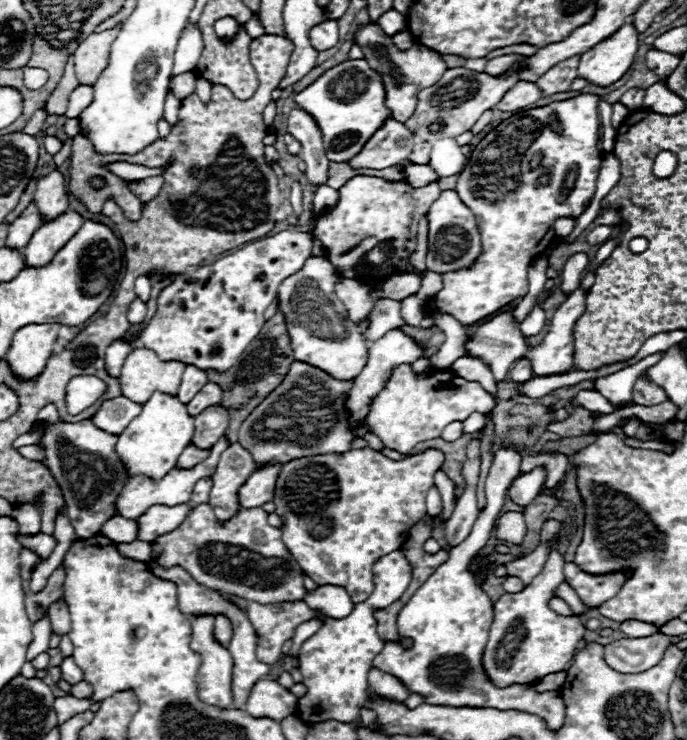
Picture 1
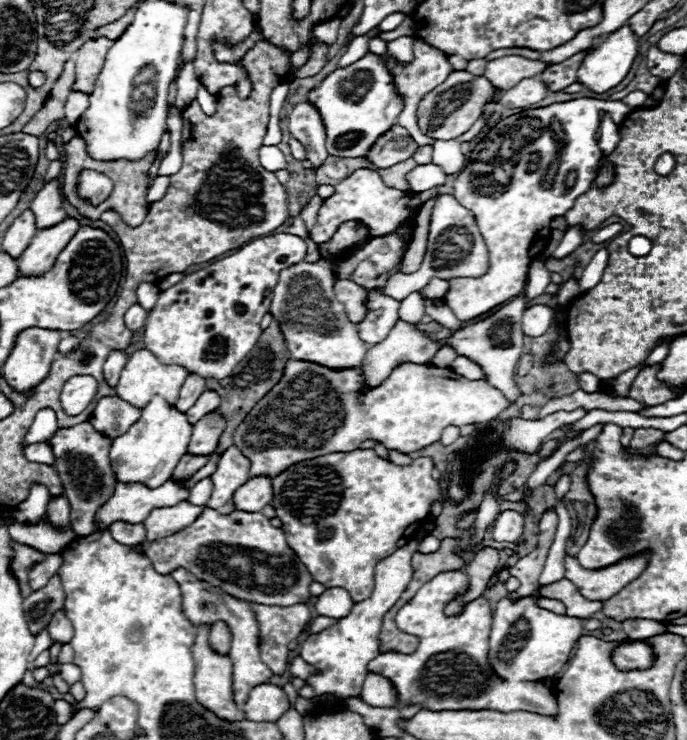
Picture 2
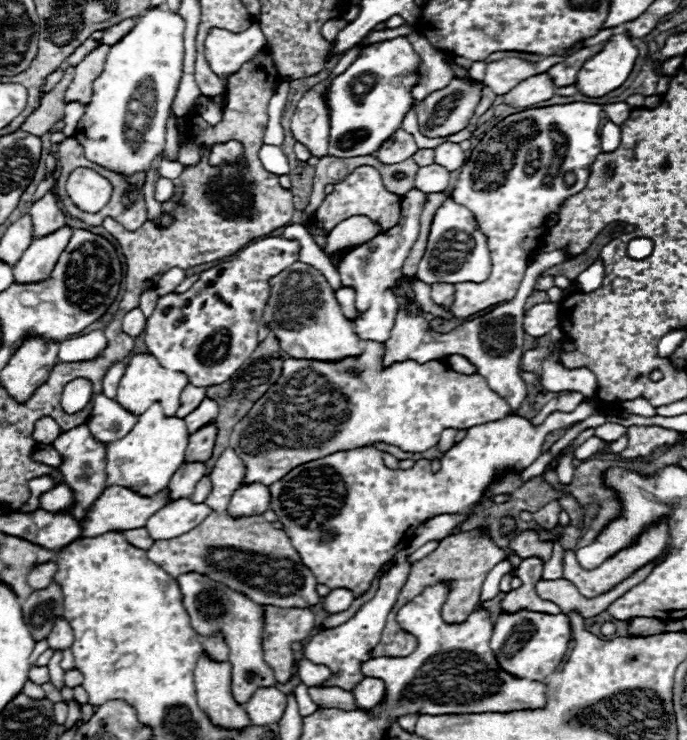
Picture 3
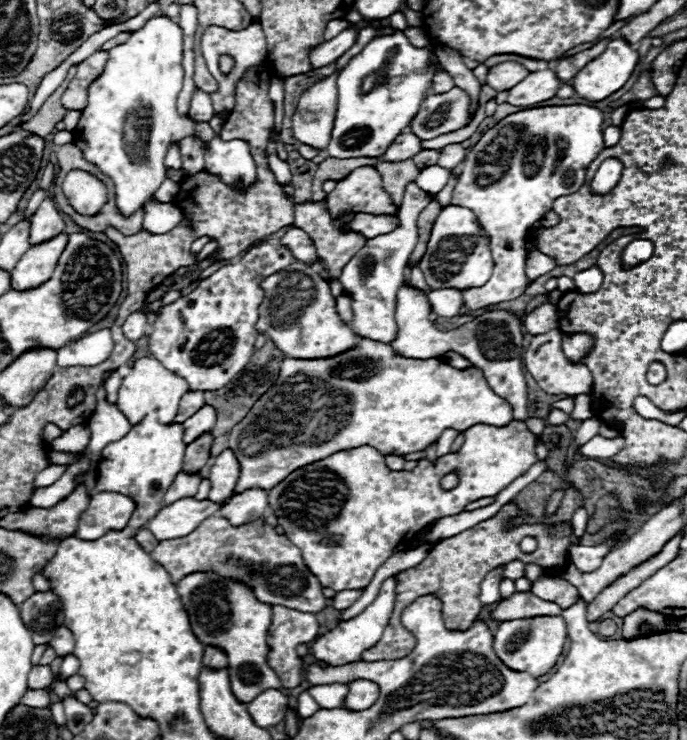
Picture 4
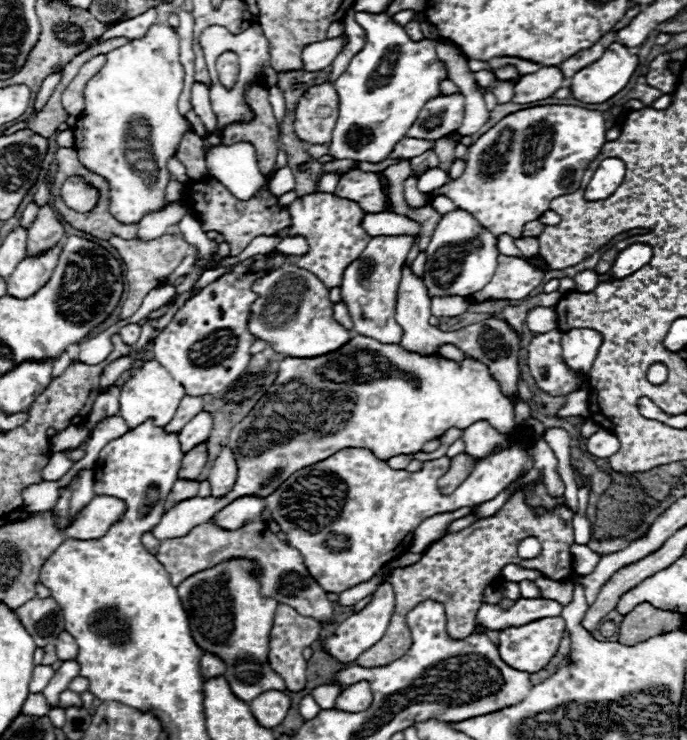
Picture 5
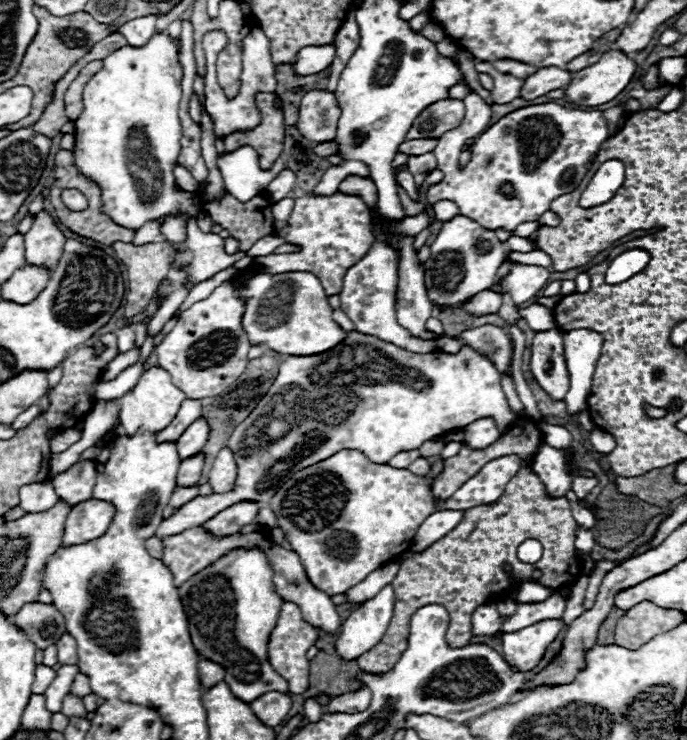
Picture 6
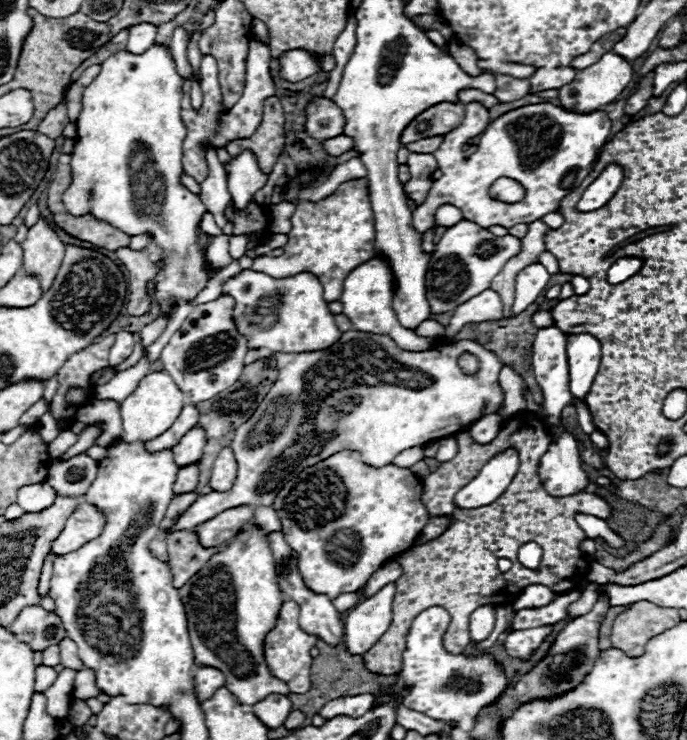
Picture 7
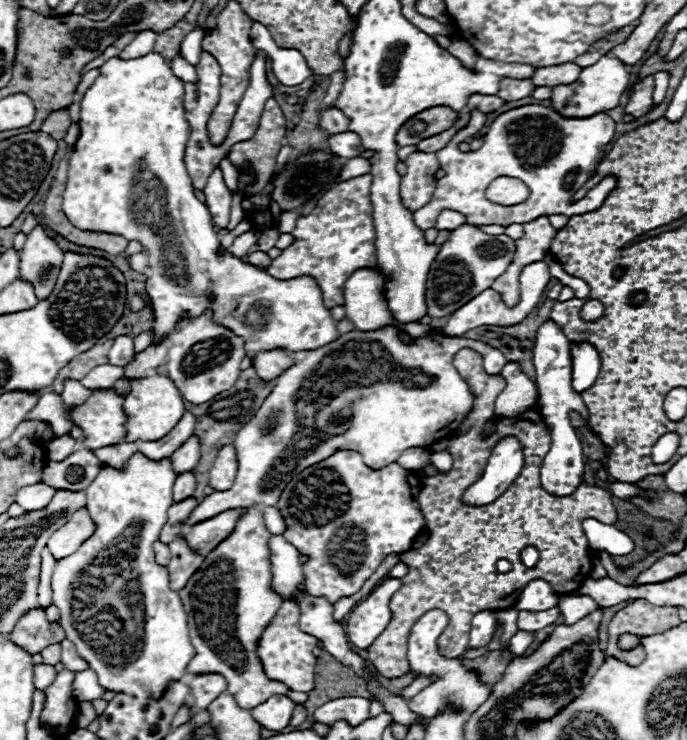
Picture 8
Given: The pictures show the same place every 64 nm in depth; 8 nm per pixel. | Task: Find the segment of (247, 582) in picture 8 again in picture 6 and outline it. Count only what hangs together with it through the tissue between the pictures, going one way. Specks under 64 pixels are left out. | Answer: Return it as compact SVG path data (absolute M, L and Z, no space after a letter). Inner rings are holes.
M234 548L228 554L224 554L222 558L218 558L214 564L206 566L202 572L194 574L190 580L186 580L186 584L182 584L178 588L184 610L188 614L190 636L192 636L192 644L194 644L196 652L200 656L220 664L222 668L226 668L224 682L230 686L232 694L246 704L254 702L258 696L262 696L266 692L288 694L288 682L272 670L268 656L266 656L268 638L276 626L276 618L278 618L280 606L282 606L282 598L276 594L274 584L272 584L272 574L274 572L270 568L270 562L260 548L250 548L250 550Z

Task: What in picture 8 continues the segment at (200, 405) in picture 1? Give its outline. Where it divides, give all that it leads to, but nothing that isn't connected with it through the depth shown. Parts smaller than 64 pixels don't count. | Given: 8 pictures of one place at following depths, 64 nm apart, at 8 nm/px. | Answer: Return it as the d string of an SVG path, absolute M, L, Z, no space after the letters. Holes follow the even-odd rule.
M192 436L184 446L180 446L172 460L172 468L176 472L176 476L180 476L182 472L192 472L200 460L200 442L196 436Z

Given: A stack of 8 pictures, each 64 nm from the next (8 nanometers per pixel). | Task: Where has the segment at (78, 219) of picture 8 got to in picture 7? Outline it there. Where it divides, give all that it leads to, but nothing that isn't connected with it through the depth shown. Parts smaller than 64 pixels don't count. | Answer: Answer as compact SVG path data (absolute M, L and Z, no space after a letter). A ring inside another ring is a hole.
M154 44L144 54L130 54L122 50L104 60L100 74L84 90L82 112L76 120L78 140L72 150L70 164L72 184L64 192L64 208L72 216L92 214L94 218L108 222L110 226L126 232L128 236L148 232L154 238L154 244L162 252L162 268L154 280L154 298L158 304L192 302L212 278L204 254L210 236L200 230L206 206L180 180L180 176L184 174L180 162L182 140L186 138L186 126L180 118L182 84L184 80L176 74L174 60L164 46ZM240 270L236 276L228 278L224 282L224 294L230 294L234 298L234 324L242 336L248 340L248 348L268 348L272 352L316 352L332 346L340 340L342 332L334 324L334 316L328 310L328 304L322 298L322 284L316 276L302 272L290 278L272 278L264 272L254 270Z

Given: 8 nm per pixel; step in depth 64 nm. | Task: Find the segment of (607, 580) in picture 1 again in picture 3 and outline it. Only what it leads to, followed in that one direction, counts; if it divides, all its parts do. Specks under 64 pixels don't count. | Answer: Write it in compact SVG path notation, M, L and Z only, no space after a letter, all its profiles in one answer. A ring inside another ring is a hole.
M666 520L656 522L656 524L650 524L650 526L638 536L638 540L636 540L634 544L622 548L620 552L616 552L614 556L610 556L610 560L606 560L602 566L598 566L598 568L594 568L594 570L582 570L582 568L578 566L578 562L576 562L574 552L566 550L566 556L564 556L564 578L570 580L570 582L578 588L578 592L580 592L582 596L586 596L586 598L600 596L600 594L604 594L606 590L612 590L618 582L622 582L624 578L628 578L630 574L634 574L634 572L636 572L638 568L642 568L644 564L652 562L652 560L664 550L664 546L666 546L666 542L668 542L668 536L670 536L670 530L668 530L668 522L666 522Z

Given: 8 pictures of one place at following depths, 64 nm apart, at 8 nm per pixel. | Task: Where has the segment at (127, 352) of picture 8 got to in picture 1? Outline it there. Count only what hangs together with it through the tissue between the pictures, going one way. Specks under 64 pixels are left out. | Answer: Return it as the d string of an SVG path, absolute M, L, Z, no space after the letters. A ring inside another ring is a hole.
M136 298L128 308L128 322L130 324L142 324L144 318L146 318L146 304L140 298Z

